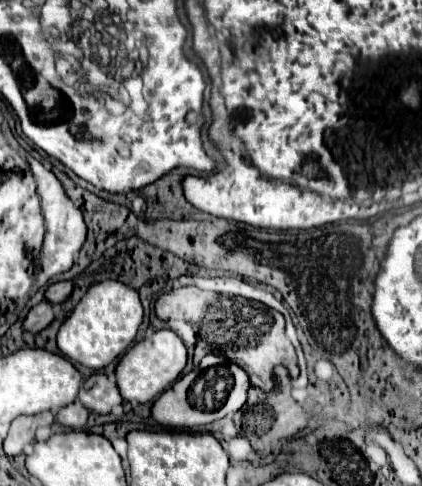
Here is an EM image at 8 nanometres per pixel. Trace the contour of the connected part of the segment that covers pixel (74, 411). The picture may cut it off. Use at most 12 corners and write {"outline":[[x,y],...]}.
{"outline":[[81,402],[61,408],[55,420],[67,428],[87,426],[87,408]]}

